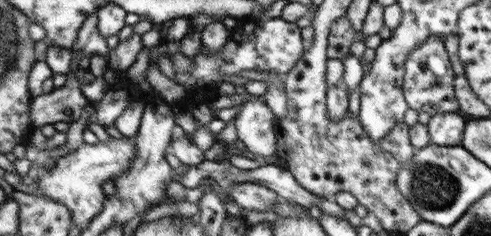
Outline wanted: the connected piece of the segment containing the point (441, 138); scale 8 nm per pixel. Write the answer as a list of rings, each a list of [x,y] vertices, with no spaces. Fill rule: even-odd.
[[[458,112],[433,115],[427,125],[431,143],[441,146],[460,146],[466,123],[466,117]]]

